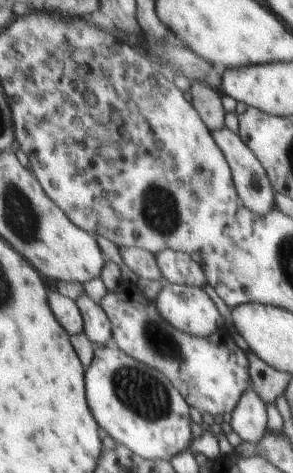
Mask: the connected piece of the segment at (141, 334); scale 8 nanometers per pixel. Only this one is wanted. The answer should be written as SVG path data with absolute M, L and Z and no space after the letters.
M120 279L116 289L110 290L101 300L101 305L109 315L112 324L113 344L124 350L129 356L140 360L147 366L161 371L188 399L191 407L211 415L233 412L239 405L240 398L253 388L251 363L245 351L237 344L230 330L223 326L215 334L206 337L193 336L166 322L155 300L150 300L133 282Z

